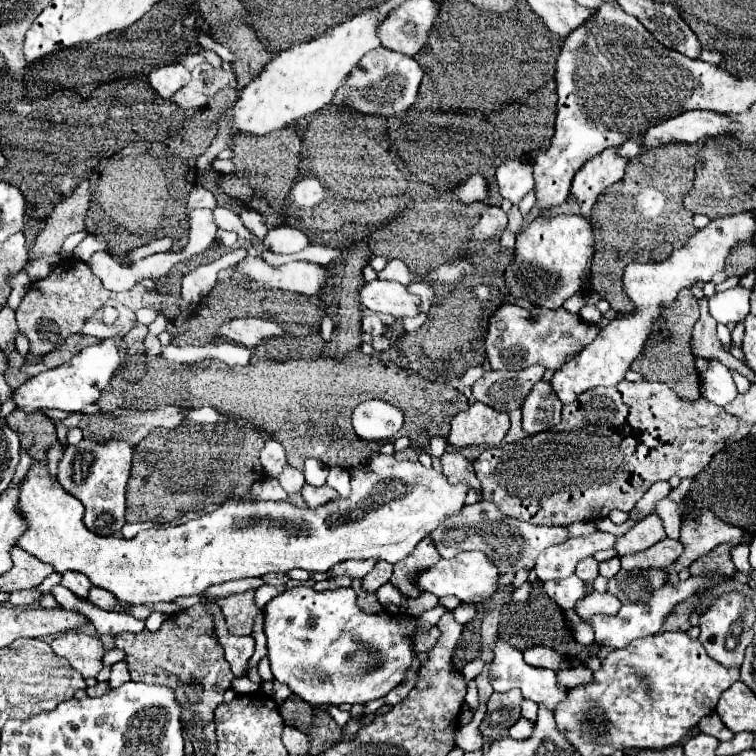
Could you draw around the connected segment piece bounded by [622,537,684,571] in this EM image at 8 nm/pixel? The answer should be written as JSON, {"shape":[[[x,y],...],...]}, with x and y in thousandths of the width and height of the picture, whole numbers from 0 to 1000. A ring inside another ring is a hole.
{"shape":[[[876,713],[868,721],[862,721],[854,729],[825,734],[823,737],[823,753],[839,755],[839,753],[881,753],[886,750],[897,734],[902,734],[905,721],[897,713]]]}

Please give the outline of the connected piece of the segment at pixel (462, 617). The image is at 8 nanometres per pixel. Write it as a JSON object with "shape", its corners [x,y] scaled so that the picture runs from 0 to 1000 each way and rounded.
{"shape":[[[606,800],[598,811],[601,811],[606,824],[616,827],[616,824],[622,824],[630,816],[630,803],[624,803],[624,800]]]}

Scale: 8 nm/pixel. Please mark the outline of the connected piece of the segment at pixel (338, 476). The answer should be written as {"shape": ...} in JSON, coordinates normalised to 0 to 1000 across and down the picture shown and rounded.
{"shape":[[[439,618],[431,639],[437,644],[442,644],[452,657],[460,657],[463,655],[463,628],[460,628],[460,623],[455,623],[450,618]]]}

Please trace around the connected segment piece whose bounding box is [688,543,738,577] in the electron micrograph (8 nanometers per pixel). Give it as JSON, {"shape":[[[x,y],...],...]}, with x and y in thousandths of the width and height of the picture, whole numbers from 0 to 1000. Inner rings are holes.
{"shape":[[[955,718],[955,721],[947,721],[939,731],[923,737],[921,742],[915,742],[915,747],[910,750],[913,753],[913,761],[931,761],[937,755],[942,758],[958,758],[958,761],[974,761],[974,750],[968,745],[968,737],[966,737],[966,729],[971,725],[968,718]]]}

